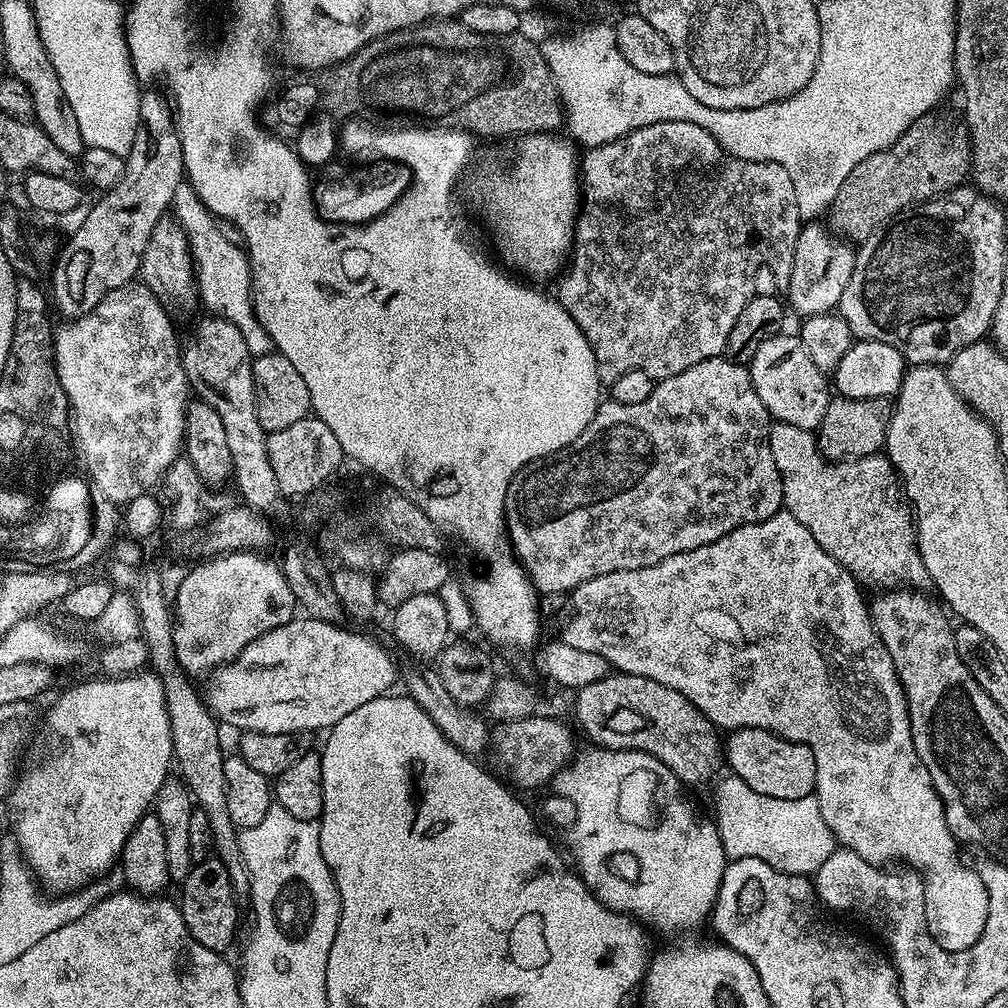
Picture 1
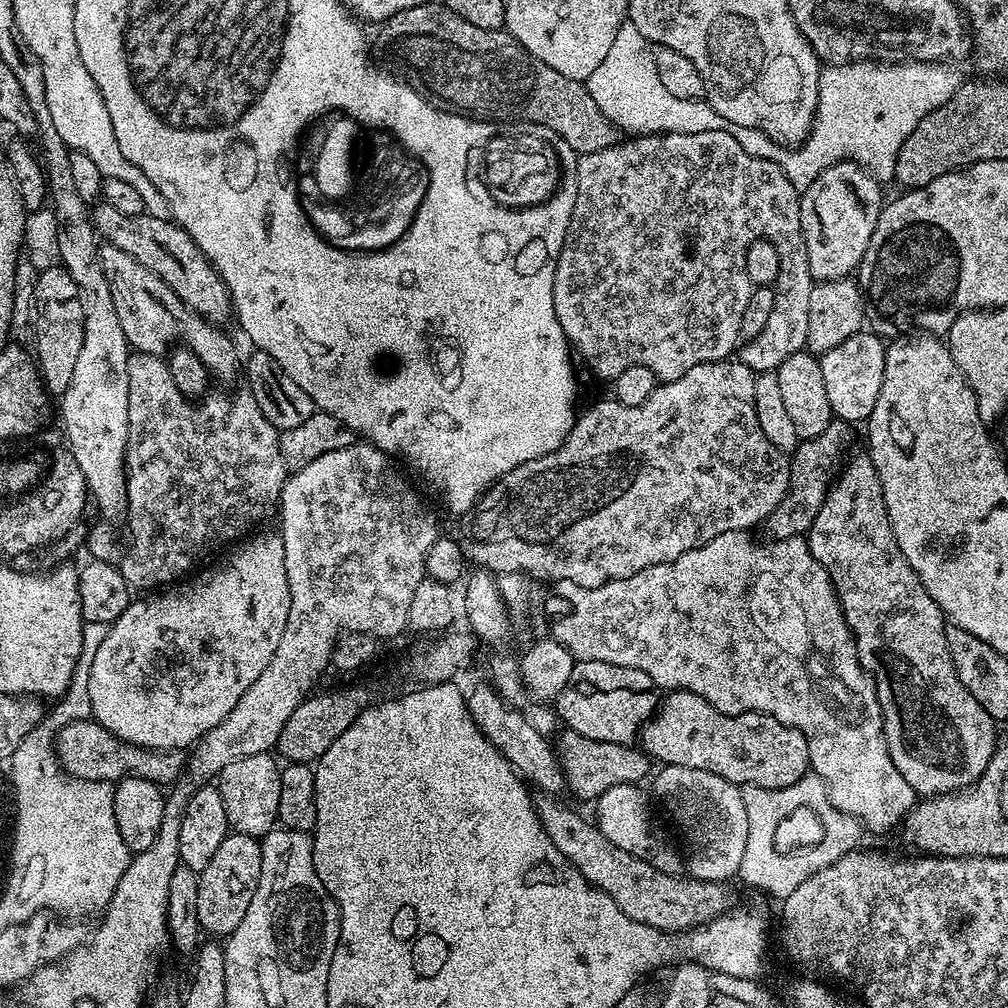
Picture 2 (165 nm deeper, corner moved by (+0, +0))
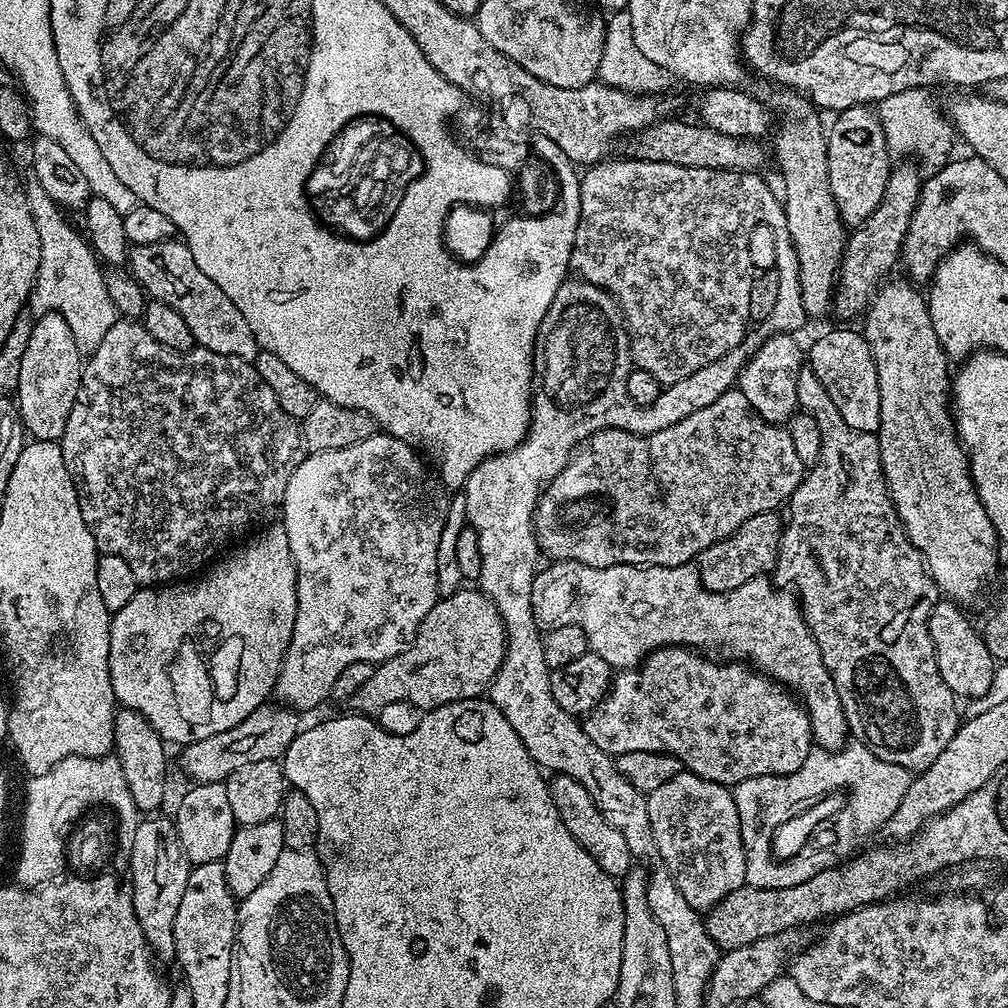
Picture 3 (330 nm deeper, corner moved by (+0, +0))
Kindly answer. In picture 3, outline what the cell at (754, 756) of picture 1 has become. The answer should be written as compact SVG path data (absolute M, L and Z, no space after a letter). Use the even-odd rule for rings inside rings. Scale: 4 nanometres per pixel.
M687 646L657 648L637 668L617 671L603 700L582 723L590 742L607 756L634 754L634 750L668 752L695 776L725 786L746 778L794 774L814 751L808 712L784 685L747 663L717 662Z

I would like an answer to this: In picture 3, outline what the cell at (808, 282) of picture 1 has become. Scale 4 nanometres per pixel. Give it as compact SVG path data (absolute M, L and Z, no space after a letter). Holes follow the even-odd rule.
M859 104L835 117L828 133L828 181L830 194L838 206L840 220L846 226L858 226L874 214L882 194L886 194L888 174L894 167L886 134L879 115L871 107Z

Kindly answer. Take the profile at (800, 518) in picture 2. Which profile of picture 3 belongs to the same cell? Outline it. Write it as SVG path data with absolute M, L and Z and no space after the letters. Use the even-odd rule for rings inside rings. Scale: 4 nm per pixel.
M779 511L754 514L754 518L746 518L734 534L722 538L722 542L714 542L714 546L706 546L695 561L694 567L700 574L700 581L706 590L711 592L729 592L738 590L746 582L759 576L768 576L775 569L776 559L780 553L780 534L782 516Z

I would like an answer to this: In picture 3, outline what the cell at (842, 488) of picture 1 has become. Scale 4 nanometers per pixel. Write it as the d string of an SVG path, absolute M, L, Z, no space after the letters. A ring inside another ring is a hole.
M786 332L768 337L748 359L738 381L738 390L746 394L746 402L771 424L787 425L798 412L798 374L805 367L806 356L796 339Z

